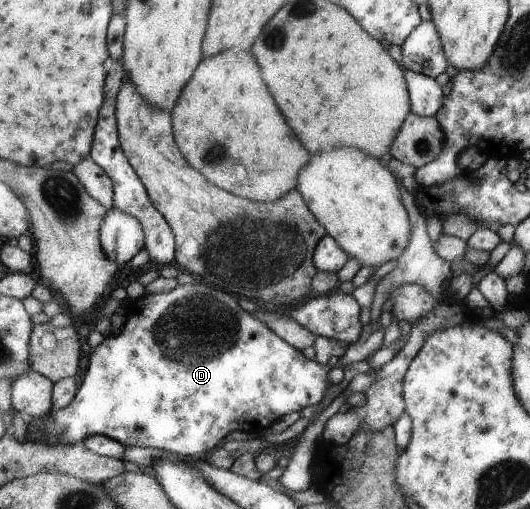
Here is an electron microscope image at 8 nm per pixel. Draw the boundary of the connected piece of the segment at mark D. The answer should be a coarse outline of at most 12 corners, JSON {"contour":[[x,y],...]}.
{"contour":[[229,293],[129,304],[25,444],[199,458],[322,400]]}

